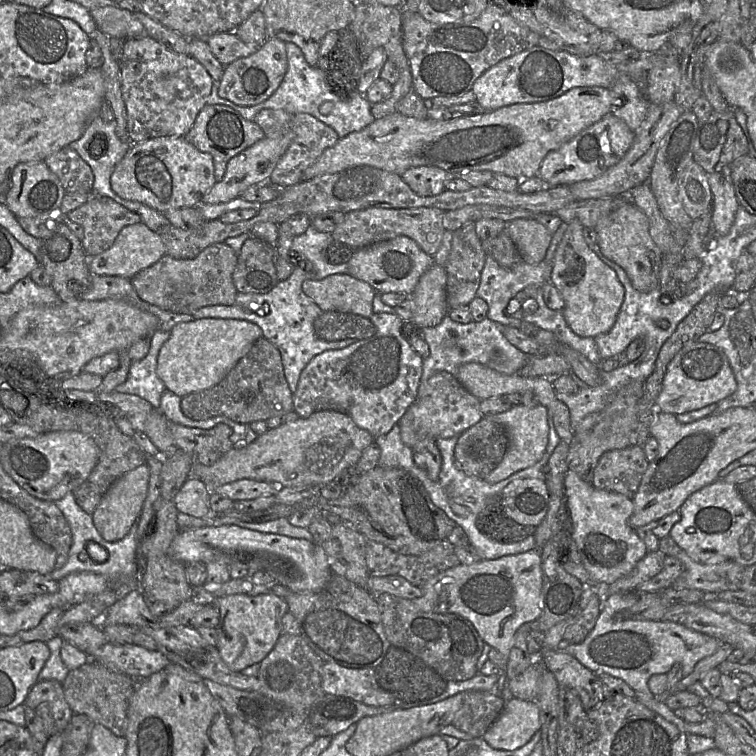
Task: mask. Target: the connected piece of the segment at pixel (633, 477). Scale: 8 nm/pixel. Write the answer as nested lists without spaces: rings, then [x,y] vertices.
[[[643,446],[605,452],[593,473],[593,486],[633,498],[649,466]]]

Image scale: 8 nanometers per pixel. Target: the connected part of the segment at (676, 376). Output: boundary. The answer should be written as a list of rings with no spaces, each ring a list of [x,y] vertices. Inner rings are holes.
[[[689,342],[667,366],[662,389],[657,398],[658,411],[680,415],[717,404],[737,390],[737,382],[724,351],[712,344]]]

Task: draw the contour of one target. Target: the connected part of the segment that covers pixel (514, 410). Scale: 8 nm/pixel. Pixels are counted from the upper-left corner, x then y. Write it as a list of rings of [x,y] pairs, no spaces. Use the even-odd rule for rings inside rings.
[[[522,404],[513,405],[506,412],[484,416],[490,420],[502,425],[508,436],[508,449],[500,464],[488,474],[484,479],[488,483],[498,483],[512,474],[533,466],[546,452],[548,445],[548,409],[541,404],[535,407],[526,407]]]

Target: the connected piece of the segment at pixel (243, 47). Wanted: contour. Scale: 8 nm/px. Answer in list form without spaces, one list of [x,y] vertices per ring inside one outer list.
[[[234,32],[218,33],[206,38],[212,53],[224,66],[235,60],[254,54],[261,46],[257,43],[244,43]]]

